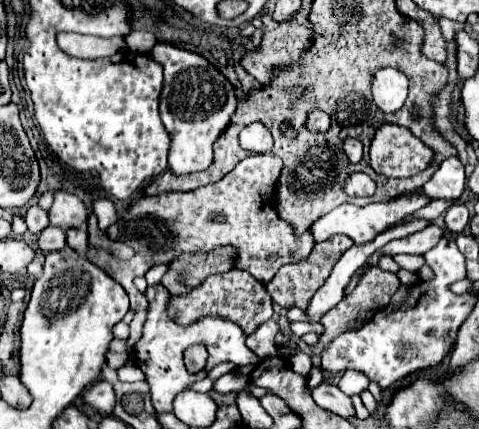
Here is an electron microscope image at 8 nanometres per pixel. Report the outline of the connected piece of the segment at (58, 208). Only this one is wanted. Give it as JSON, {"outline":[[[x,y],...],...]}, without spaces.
{"outline":[[[58,190],[54,194],[54,204],[50,208],[50,224],[60,228],[84,228],[88,220],[88,212],[84,202],[66,190]]]}

